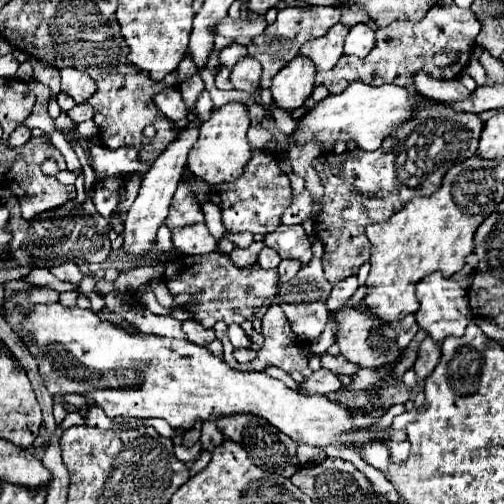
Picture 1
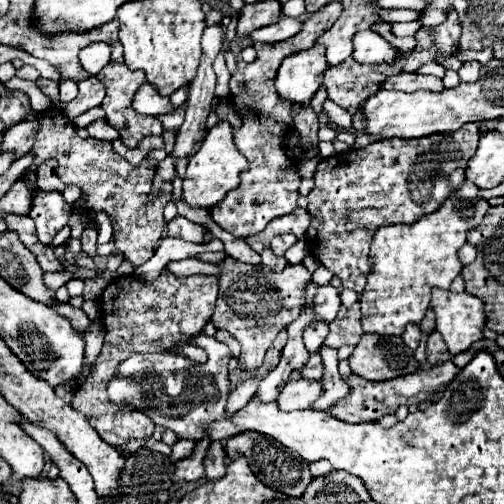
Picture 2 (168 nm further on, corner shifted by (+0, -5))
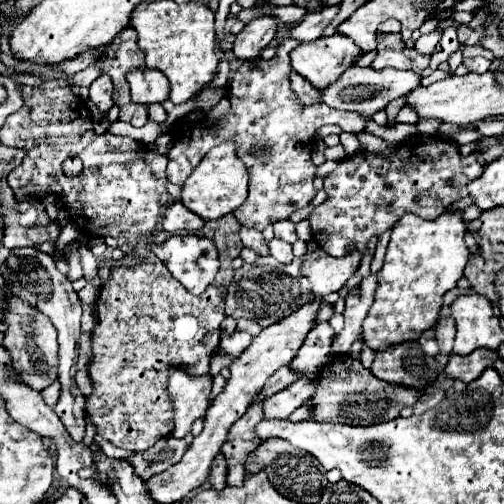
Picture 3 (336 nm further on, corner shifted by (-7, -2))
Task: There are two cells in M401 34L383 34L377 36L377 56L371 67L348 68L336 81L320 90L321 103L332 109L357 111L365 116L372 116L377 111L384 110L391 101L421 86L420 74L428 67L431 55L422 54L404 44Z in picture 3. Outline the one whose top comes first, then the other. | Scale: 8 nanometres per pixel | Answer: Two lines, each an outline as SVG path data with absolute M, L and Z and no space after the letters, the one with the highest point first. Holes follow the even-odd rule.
M383 34L377 36L377 56L372 62L372 69L381 71L385 67L421 73L428 67L431 55L422 54L404 44L401 34Z
M391 66L385 67L381 71L376 71L372 67L348 68L336 81L320 90L321 103L329 105L332 109L344 111L357 111L365 116L372 116L377 111L384 110L391 101L407 93L412 92L416 87L421 86L420 74L413 71L400 70Z

